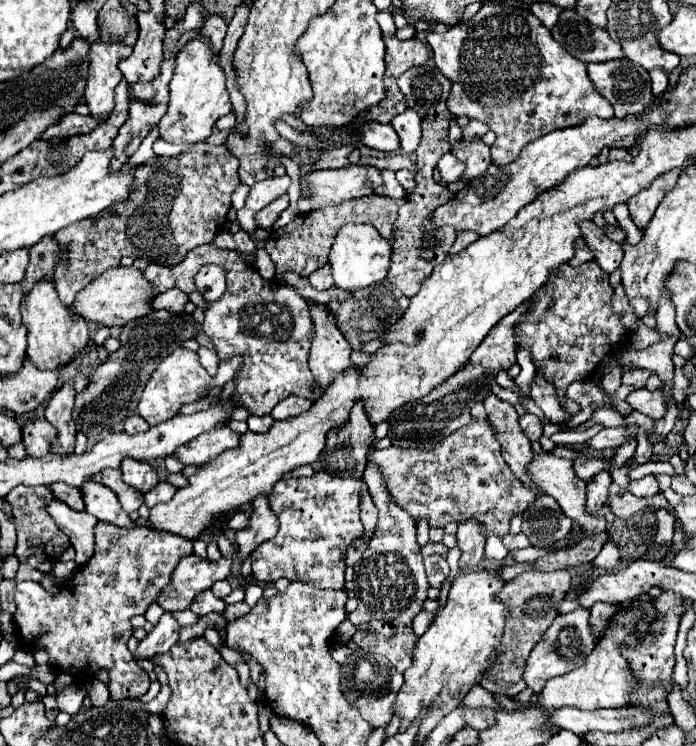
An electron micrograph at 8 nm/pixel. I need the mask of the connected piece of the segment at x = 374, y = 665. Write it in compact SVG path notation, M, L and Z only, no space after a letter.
M357 649L341 665L341 689L347 701L359 707L361 715L373 727L385 727L389 723L389 719L393 717L393 703L401 685L403 685L403 675L395 667L391 667L391 663L381 655L373 655Z

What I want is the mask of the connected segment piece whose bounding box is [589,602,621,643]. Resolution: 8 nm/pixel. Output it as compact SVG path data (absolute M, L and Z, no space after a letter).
M597 602L589 610L589 625L596 643L599 641L599 637L603 635L603 631L605 631L605 627L607 627L609 619L611 619L611 617L613 617L616 611L620 608L621 605Z

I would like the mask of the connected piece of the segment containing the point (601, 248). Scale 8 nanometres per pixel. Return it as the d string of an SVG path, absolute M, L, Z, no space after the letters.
M589 221L581 223L581 231L583 231L583 235L585 235L587 245L591 245L593 251L595 251L595 261L597 261L609 275L615 273L615 271L619 269L621 259L623 259L623 249L621 249L621 245L615 243L615 241L611 241L611 239L605 235L605 231L603 231L601 227L597 227L595 223L589 223Z

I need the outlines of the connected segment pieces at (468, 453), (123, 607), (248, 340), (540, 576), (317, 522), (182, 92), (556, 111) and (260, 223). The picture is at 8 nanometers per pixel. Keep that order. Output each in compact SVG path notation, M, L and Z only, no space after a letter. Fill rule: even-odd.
M473 419L465 427L455 429L449 437L439 441L435 451L417 455L417 449L391 447L391 451L385 449L383 455L381 451L375 451L371 459L379 465L393 499L413 519L427 519L429 525L435 527L475 517L487 527L487 533L503 537L509 531L511 517L523 513L537 495L507 467L501 455L501 443L493 435L493 427L487 419Z
M97 523L95 527L95 555L77 569L75 577L65 583L57 595L51 595L47 589L43 589L39 583L23 581L17 583L15 589L15 603L17 611L13 615L13 621L17 625L19 637L29 645L29 649L35 651L47 651L49 665L53 665L57 671L71 675L75 681L91 681L97 677L99 671L109 673L109 691L113 699L123 697L141 697L149 689L149 675L143 671L131 651L127 649L127 641L131 639L131 617L143 615L149 605L157 599L159 591L171 583L171 571L175 571L179 559L193 553L193 541L183 539L181 535L167 533L167 531L155 531L147 527L135 527L135 529L121 529L107 523Z
M209 243L189 251L187 259L175 267L151 263L143 275L153 283L155 295L177 287L183 289L197 307L205 309L203 331L217 345L219 359L243 355L245 361L243 369L237 373L239 383L235 387L235 395L239 397L239 405L247 407L251 415L267 415L281 399L289 395L299 395L315 402L322 393L307 365L311 339L315 335L309 307L293 287L267 281L251 269L253 267L247 265L239 253L219 249ZM207 263L223 267L227 275L227 291L217 301L205 301L195 287L195 275Z
M527 569L503 587L503 591L499 593L499 599L507 603L509 617L507 617L507 629L505 629L505 637L497 655L495 669L487 671L487 675L483 675L483 681L481 681L481 685L487 691L515 697L527 687L527 683L523 681L523 671L525 671L529 653L541 641L541 633L545 633L547 627L557 617L557 605L567 597L569 587L571 587L569 569L557 569L549 573L539 569Z
M325 471L313 477L281 479L271 493L271 509L279 517L279 531L273 541L263 541L251 553L255 579L275 583L279 577L287 577L315 587L345 589L345 549L351 539L363 535L361 489L361 479L331 477Z
M205 33L189 41L175 59L175 75L169 83L169 109L159 121L159 135L169 143L205 141L217 119L231 113L229 91L225 87L225 73L219 65L219 53L213 51Z
M485 3L473 19L453 25L445 33L425 31L425 43L431 47L437 69L453 81L451 95L447 99L449 111L453 115L465 115L471 121L481 121L491 131L495 131L497 139L495 145L491 145L491 159L497 165L513 163L527 143L555 129L579 125L589 115L601 119L613 117L611 103L595 91L585 71L585 63L579 63L579 59L567 55L565 47L559 45L551 31L545 29L543 23L539 23L539 19L527 9Z
M285 193L285 195L281 195L279 199L271 201L267 207L263 207L261 211L257 211L257 215L255 215L257 227L259 227L259 229L265 229L265 231L271 231L271 229L273 229L273 223L275 223L277 217L279 217L279 213L281 213L287 205L289 205L289 197L287 197L287 193Z

